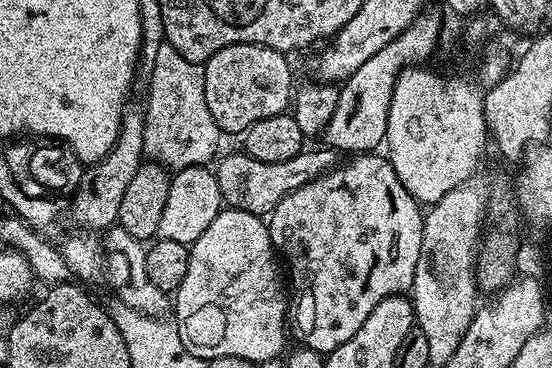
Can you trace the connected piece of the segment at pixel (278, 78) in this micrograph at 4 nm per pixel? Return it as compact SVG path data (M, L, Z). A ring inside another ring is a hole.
M234 44L217 50L202 65L204 72L205 103L213 114L213 121L219 127L220 133L246 132L253 122L261 122L261 118L282 116L288 111L293 100L293 87L291 88L291 68L287 65L288 57L284 53L266 48L260 44Z

